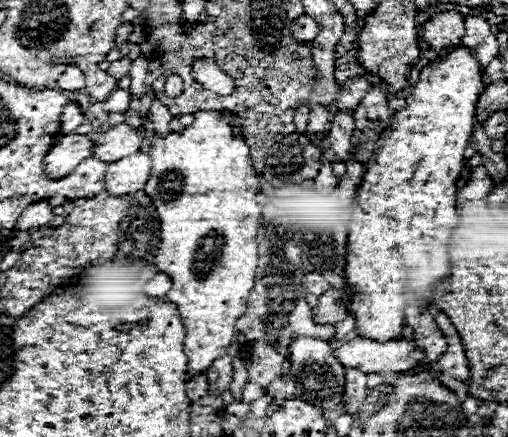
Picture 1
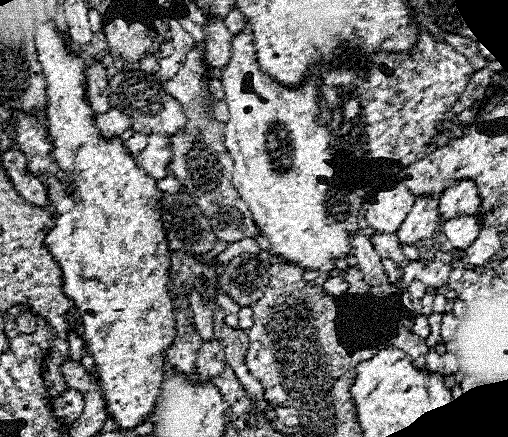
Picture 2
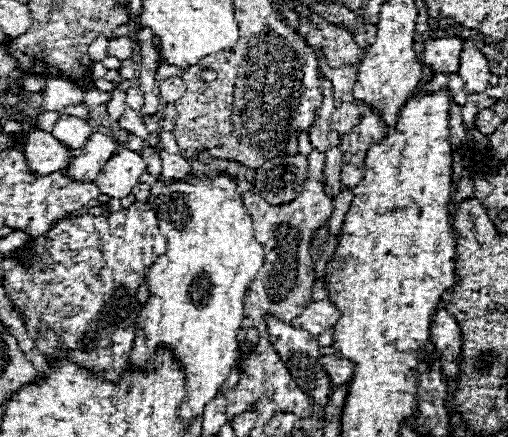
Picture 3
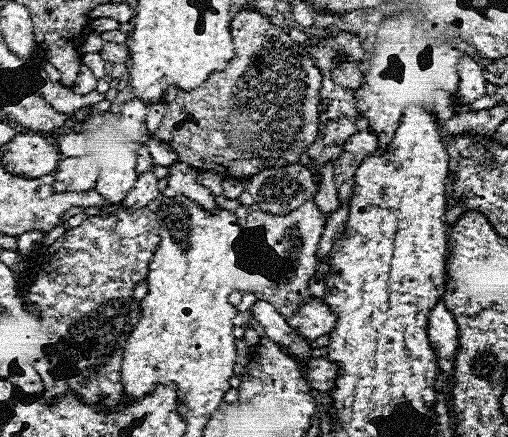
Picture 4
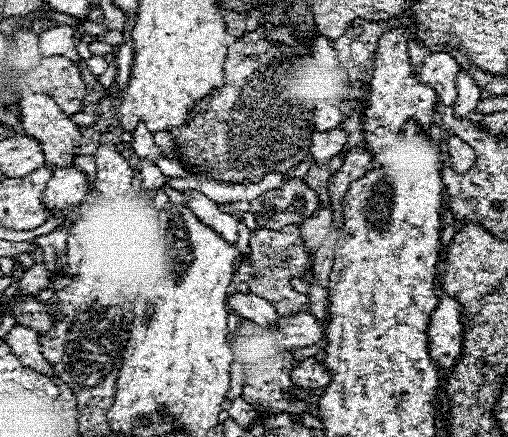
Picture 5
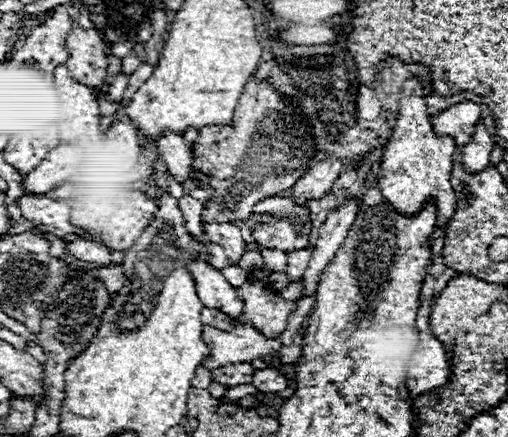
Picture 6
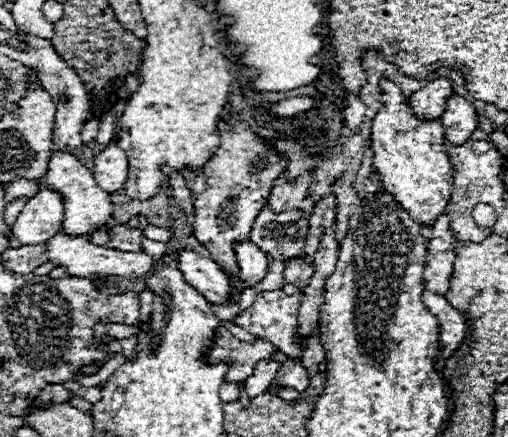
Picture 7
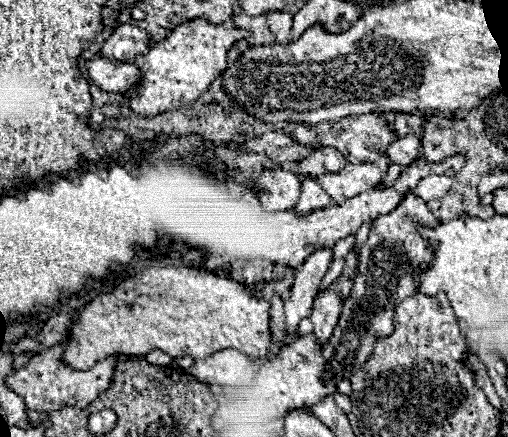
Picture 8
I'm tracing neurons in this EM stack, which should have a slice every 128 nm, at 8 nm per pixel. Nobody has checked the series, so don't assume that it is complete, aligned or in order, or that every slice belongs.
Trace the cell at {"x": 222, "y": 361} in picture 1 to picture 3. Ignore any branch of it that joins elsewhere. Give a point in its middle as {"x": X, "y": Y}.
{"x": 214, "y": 417}

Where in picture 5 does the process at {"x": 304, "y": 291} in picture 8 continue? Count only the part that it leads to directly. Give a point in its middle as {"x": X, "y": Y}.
{"x": 247, "y": 306}

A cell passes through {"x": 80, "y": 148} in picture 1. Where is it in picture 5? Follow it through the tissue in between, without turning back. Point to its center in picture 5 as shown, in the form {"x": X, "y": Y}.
{"x": 19, "y": 156}

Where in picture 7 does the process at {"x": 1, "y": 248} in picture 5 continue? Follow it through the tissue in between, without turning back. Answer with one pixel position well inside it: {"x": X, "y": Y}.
{"x": 83, "y": 260}

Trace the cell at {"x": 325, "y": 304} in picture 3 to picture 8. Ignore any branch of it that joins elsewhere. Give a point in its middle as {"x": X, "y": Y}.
{"x": 301, "y": 375}

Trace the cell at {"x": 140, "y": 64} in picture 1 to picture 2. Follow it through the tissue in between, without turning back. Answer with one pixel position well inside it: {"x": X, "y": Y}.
{"x": 416, "y": 290}

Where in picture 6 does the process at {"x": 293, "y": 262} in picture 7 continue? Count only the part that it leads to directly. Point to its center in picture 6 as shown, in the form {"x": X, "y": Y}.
{"x": 298, "y": 260}

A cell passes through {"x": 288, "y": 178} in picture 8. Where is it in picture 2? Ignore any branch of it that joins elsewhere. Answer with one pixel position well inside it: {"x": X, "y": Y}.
{"x": 244, "y": 279}

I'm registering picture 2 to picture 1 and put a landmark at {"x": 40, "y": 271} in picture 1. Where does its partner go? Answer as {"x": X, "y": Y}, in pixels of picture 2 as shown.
{"x": 430, "y": 86}

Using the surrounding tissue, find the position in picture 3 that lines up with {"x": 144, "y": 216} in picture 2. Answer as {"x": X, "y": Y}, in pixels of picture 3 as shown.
{"x": 354, "y": 264}

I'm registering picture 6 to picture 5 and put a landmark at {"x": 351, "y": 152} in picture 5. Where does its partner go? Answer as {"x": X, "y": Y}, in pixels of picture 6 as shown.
{"x": 362, "y": 171}

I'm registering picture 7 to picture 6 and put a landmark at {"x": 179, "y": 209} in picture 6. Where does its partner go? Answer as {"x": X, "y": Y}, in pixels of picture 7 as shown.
{"x": 179, "y": 223}

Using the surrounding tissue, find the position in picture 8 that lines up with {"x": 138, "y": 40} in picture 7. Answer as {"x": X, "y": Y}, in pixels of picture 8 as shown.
{"x": 104, "y": 370}

